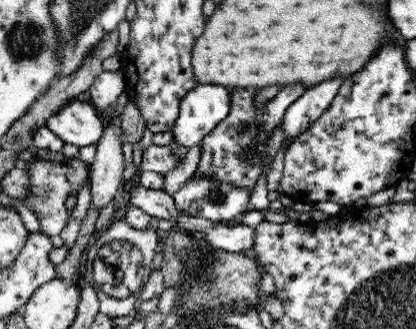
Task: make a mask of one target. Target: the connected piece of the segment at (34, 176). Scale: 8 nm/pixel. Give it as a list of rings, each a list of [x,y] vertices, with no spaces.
[[[79,158],[68,159],[66,164],[52,161],[42,161],[38,159],[32,163],[27,163],[32,187],[35,189],[35,196],[22,199],[27,208],[32,211],[37,219],[41,231],[49,237],[58,235],[66,227],[69,214],[65,206],[67,195],[72,192],[78,193],[80,185],[88,182],[90,179],[89,169]]]

